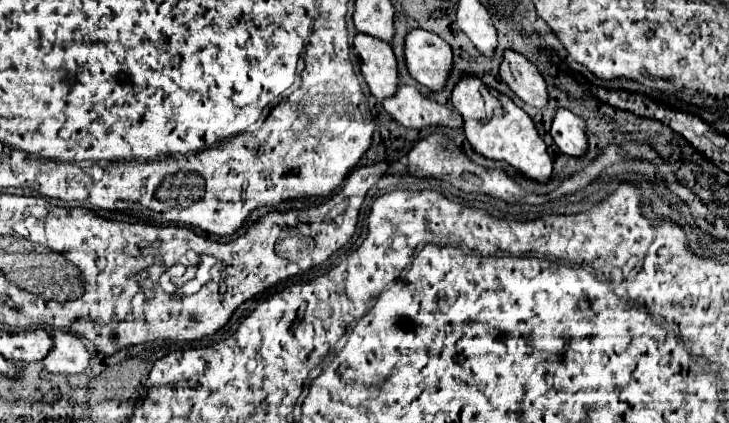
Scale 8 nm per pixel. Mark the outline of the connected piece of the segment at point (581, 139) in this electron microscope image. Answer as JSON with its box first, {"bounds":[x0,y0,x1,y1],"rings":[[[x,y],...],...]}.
{"bounds":[550,107,586,157],"rings":[[[558,107],[554,113],[554,119],[552,119],[550,135],[562,153],[578,157],[586,151],[584,129],[586,129],[586,125],[584,125],[582,117],[574,115],[572,111],[568,111],[564,107]]]}

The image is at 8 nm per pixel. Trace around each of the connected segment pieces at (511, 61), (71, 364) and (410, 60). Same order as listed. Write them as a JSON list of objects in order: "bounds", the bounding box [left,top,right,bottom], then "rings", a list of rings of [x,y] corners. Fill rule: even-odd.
[{"bounds":[500,49,548,107],"rings":[[[506,49],[500,63],[500,77],[528,105],[544,107],[548,101],[546,81],[524,55]]]},{"bounds":[42,331,90,375],"rings":[[[50,331],[50,337],[54,339],[54,347],[50,349],[50,355],[42,359],[50,373],[78,375],[90,367],[90,353],[80,337],[64,331]]]},{"bounds":[404,29,452,91],"rings":[[[412,29],[404,41],[404,57],[410,75],[418,83],[432,91],[444,87],[448,71],[452,69],[452,49],[446,41],[430,31]]]}]

